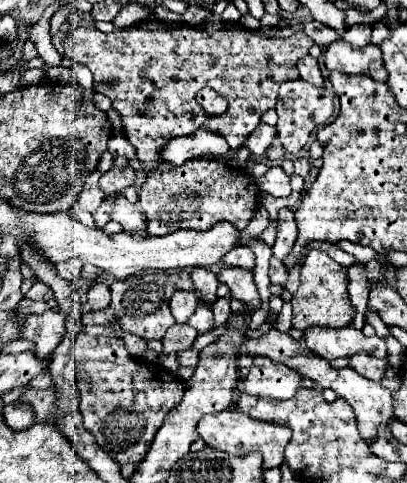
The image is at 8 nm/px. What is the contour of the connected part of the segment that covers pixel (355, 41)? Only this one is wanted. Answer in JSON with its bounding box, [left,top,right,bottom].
[341,24,371,48]

